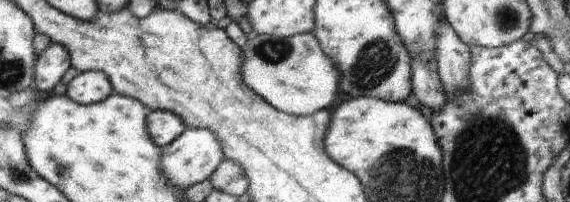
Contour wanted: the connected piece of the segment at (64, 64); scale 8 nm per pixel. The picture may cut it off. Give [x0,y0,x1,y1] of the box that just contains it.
[34,42,71,92]

